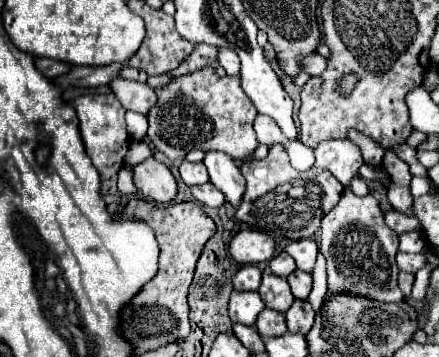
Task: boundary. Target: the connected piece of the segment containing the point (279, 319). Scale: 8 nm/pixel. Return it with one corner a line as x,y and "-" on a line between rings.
265,308
255,324
257,332
261,338
271,338
271,336
283,336
287,332
285,326
285,316
281,312
273,312
269,308

